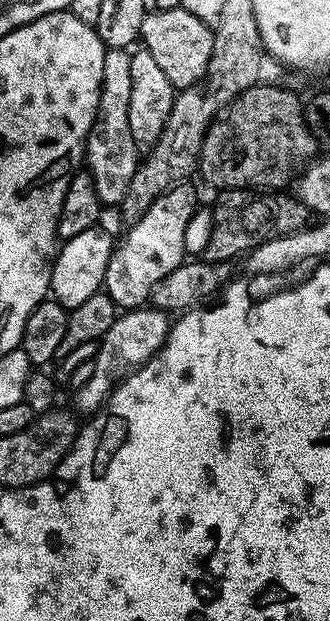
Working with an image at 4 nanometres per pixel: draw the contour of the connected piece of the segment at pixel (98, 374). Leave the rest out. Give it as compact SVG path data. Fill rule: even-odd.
M146 305L125 309L116 316L111 325L97 343L97 355L93 358L93 372L89 380L82 387L76 388L72 406L78 416L92 417L105 406L109 394L113 388L130 375L137 371L153 355L156 355L165 344L165 338L169 335L171 319L166 312L159 308Z

